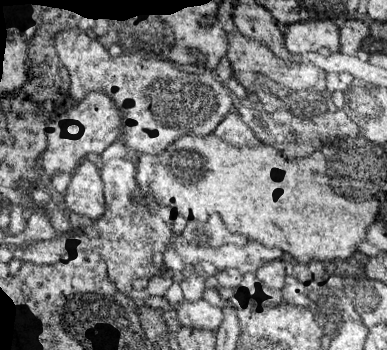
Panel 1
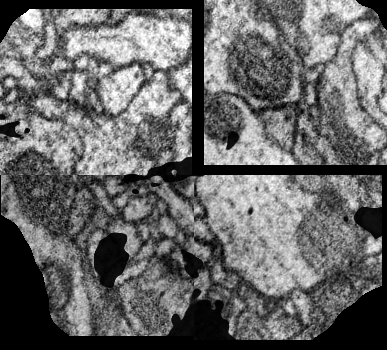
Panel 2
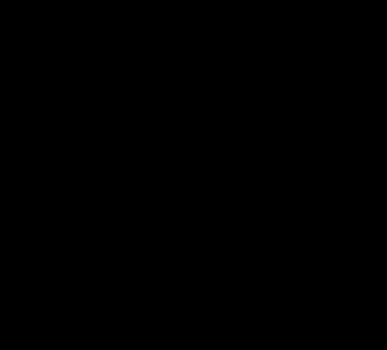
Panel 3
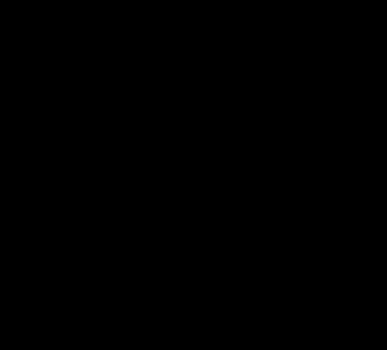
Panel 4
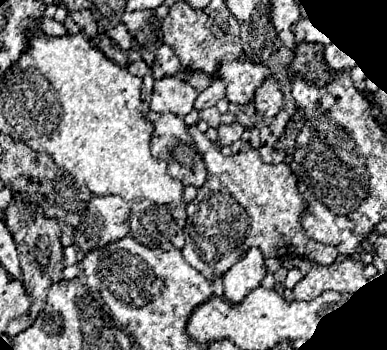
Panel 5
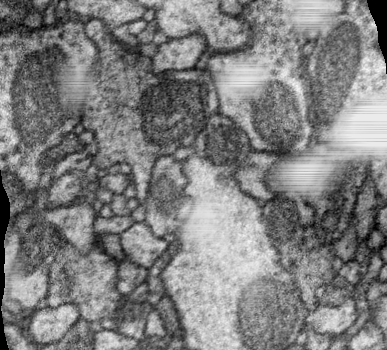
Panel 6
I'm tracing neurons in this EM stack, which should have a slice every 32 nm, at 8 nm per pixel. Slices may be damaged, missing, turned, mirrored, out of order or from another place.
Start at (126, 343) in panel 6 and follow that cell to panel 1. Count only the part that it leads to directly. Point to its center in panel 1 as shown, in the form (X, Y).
(353, 335)

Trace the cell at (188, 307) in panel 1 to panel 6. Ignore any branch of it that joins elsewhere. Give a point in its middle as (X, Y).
(75, 222)

